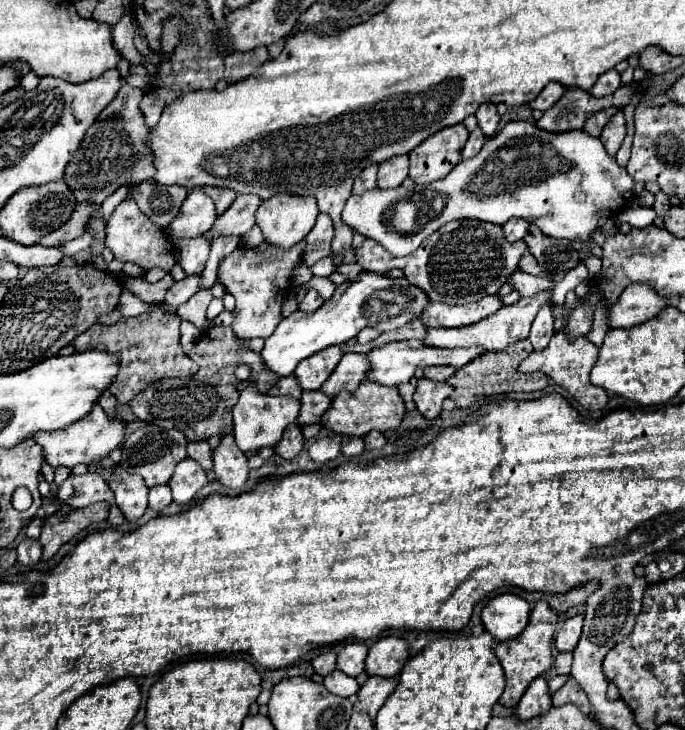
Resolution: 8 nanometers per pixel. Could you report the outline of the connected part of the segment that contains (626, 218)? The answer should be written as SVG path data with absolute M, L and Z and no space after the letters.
M630 201L630 203L620 211L620 215L618 215L618 219L620 219L622 223L630 223L632 227L640 227L640 229L652 225L654 217L656 217L656 213L654 213L652 207L634 205L632 201Z

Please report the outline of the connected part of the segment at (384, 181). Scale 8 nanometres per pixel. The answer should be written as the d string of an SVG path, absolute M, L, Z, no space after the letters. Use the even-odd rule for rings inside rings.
M408 155L390 157L378 167L378 187L380 189L400 187L406 177L408 177Z

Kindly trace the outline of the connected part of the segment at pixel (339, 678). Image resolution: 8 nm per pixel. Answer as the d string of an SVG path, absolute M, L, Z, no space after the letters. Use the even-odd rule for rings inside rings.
M332 671L330 675L324 677L324 687L330 691L330 693L336 693L338 697L350 697L350 695L356 695L360 685L354 677L342 673L342 671Z

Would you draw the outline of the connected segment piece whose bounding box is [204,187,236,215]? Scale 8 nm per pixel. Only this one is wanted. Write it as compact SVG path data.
M204 187L204 191L212 197L212 201L216 203L216 211L218 215L222 215L228 205L234 201L236 197L236 191L230 191L230 189L218 189L218 187Z

